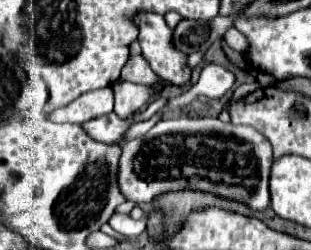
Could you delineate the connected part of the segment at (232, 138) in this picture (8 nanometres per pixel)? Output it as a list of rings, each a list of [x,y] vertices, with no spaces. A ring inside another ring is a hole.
[[[178,117],[178,119],[162,119],[156,123],[146,135],[136,137],[122,145],[120,157],[120,189],[126,199],[134,203],[152,203],[158,195],[172,191],[204,191],[212,193],[220,199],[230,199],[248,205],[252,211],[264,211],[270,205],[268,179],[272,165],[272,145],[264,135],[260,135],[252,127],[222,123],[214,117]]]

